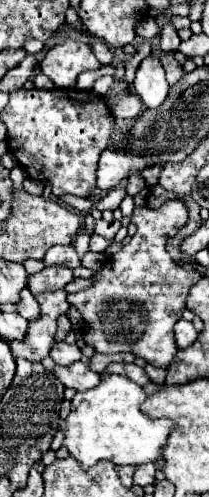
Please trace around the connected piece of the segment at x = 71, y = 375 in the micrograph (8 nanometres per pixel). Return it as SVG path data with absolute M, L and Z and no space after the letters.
M76 361L68 367L54 365L52 373L62 381L64 387L72 387L76 391L88 391L88 389L92 389L94 385L100 383L100 375L90 371L82 361Z

